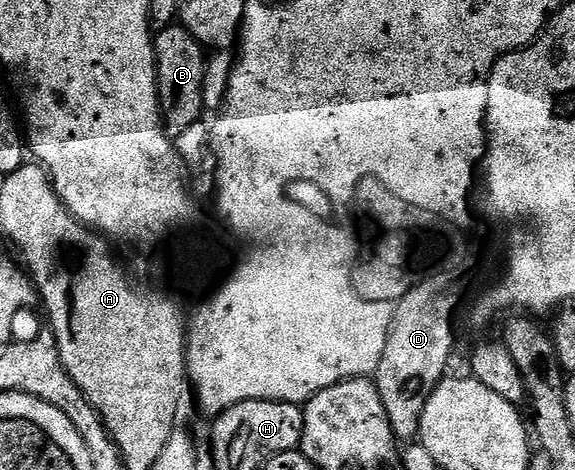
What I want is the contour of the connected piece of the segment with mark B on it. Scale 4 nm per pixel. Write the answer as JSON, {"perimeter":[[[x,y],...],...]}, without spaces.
{"perimeter":[[[172,25],[154,36],[155,40],[155,72],[157,73],[157,89],[159,90],[159,111],[163,115],[163,126],[168,135],[177,137],[189,129],[189,125],[197,125],[204,118],[205,112],[205,65],[207,55],[203,44],[193,37],[182,25]]]}

